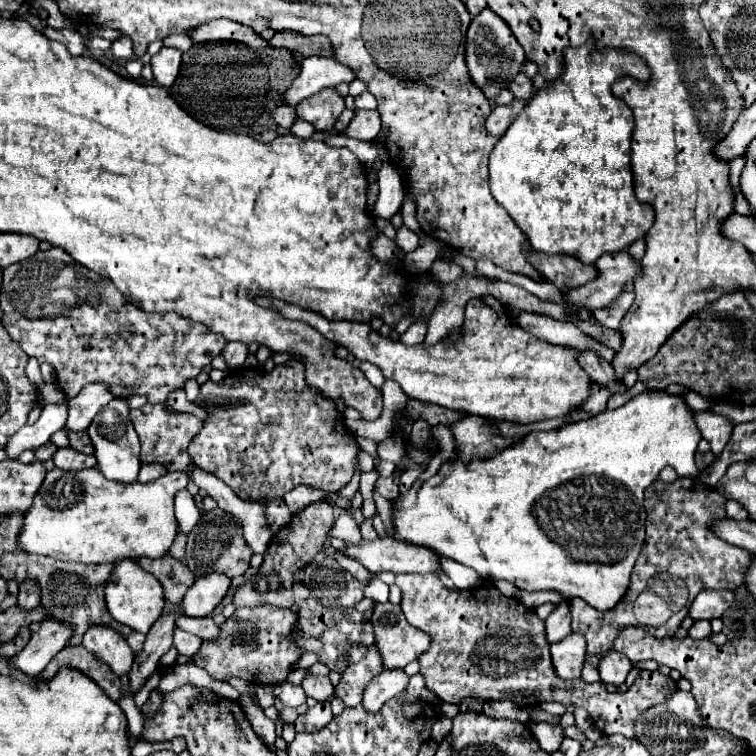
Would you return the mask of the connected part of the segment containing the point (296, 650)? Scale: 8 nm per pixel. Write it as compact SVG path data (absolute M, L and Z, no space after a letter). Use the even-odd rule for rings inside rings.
M239 607L235 615L229 617L225 625L221 625L219 637L201 645L201 649L195 653L195 663L203 667L209 675L219 679L227 679L233 675L255 685L285 683L287 675L305 653L301 647L297 647L293 639L297 619L297 613L283 607Z

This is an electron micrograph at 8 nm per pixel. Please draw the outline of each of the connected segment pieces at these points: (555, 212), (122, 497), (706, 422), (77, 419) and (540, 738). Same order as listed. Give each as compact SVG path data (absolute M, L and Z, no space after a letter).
M587 39L581 47L575 47L575 49L567 49L565 55L565 69L563 73L547 83L543 89L535 91L535 95L527 101L527 105L523 107L523 111L515 117L515 121L509 125L509 129L505 131L505 135L499 139L499 143L493 147L491 151L491 157L489 157L489 185L491 185L491 193L495 197L497 203L501 203L507 213L511 215L511 219L515 221L515 225L527 235L529 243L537 249L537 251L543 251L547 255L559 255L559 253L565 253L565 255L573 255L577 259L581 259L583 263L595 263L603 253L611 253L611 251L625 251L633 241L645 237L645 233L651 229L651 223L653 223L653 209L651 205L647 203L641 203L637 197L635 197L635 187L633 187L633 171L631 171L631 131L633 131L633 113L631 109L627 107L625 101L617 99L613 93L611 93L611 85L621 79L621 77L631 77L639 83L647 83L651 79L651 69L647 67L647 63L643 59L639 59L639 55L635 55L633 51L627 51L627 49L613 49L613 47L597 47L595 39Z
M99 469L47 471L43 487L25 515L19 547L33 555L79 563L117 563L121 559L137 561L139 557L159 559L167 555L177 535L173 499L183 489L183 471L165 473L149 483L109 481Z
M707 411L707 413L695 413L695 421L701 427L699 431L709 441L711 451L717 457L723 451L723 447L727 445L727 441L731 439L733 423L727 417L719 415L719 413L711 413L711 411Z
M103 383L85 385L83 391L79 391L79 395L69 399L69 403L67 403L69 417L67 417L65 427L69 431L85 431L91 425L97 411L101 411L111 399L113 399L113 395L107 385L103 385Z
M533 723L531 725L531 731L537 739L537 743L547 751L547 753L553 753L559 749L561 741L563 741L563 729L561 727L555 727L555 725L549 725L549 723Z

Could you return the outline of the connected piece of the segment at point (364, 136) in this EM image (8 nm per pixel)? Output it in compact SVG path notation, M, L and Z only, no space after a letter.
M355 111L355 117L343 135L359 141L375 141L381 131L381 119L377 111Z

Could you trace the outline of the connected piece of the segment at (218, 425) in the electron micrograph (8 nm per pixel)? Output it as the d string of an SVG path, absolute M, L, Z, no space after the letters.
M299 361L275 365L271 373L263 369L235 369L221 383L207 381L201 385L197 399L209 411L203 431L191 441L189 457L203 471L211 471L223 479L233 491L245 491L253 501L261 497L283 497L297 485L309 485L323 491L339 491L353 477L353 461L357 461L359 445L355 435L347 431L341 413L331 399L313 389L305 379L305 367Z

